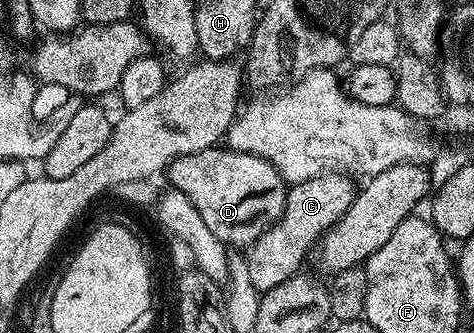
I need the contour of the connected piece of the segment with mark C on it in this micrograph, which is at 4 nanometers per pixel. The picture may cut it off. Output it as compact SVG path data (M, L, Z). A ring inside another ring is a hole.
M322 173L320 177L297 183L287 190L287 202L283 213L246 250L250 282L262 295L268 293L277 283L294 277L304 268L303 260L319 244L323 234L328 233L349 211L357 185L346 173ZM355 184L355 185L354 185Z

